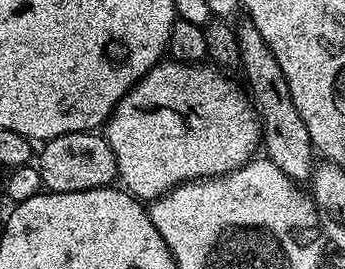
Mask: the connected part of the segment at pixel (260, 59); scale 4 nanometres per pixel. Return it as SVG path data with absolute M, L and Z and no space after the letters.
M250 19L238 22L235 34L239 48L239 65L243 69L242 80L251 98L251 105L255 108L255 114L259 117L261 149L266 160L277 163L277 167L281 167L281 171L285 171L291 181L310 182L317 164L317 154L309 139L309 131L301 120L301 114L293 104L293 95L289 95L289 83L285 83L285 71L281 71L281 63L277 63L273 51L269 51L269 43L261 39L261 31L257 31Z

